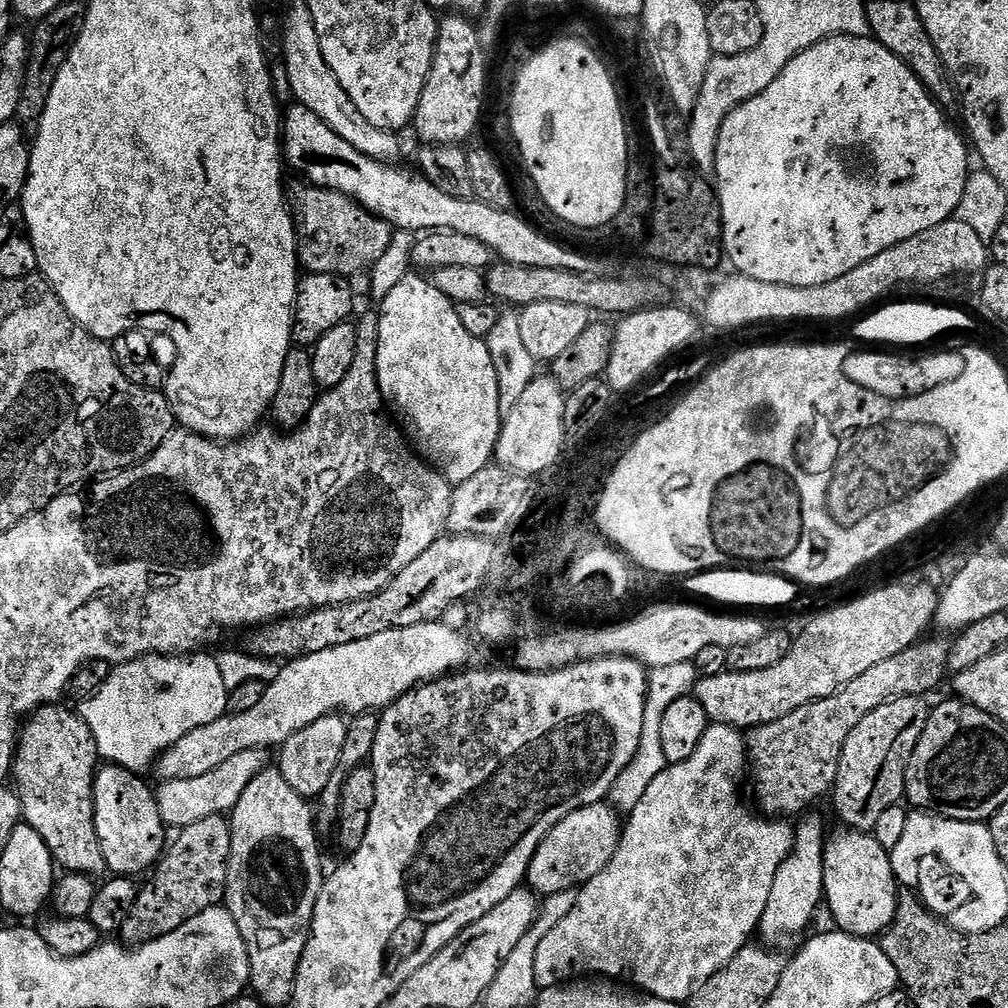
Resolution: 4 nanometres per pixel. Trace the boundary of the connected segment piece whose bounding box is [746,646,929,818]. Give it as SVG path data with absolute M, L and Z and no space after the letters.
M909 646L894 658L870 666L866 674L858 674L858 678L834 694L810 702L774 722L751 729L746 736L746 760L750 772L752 768L756 796L761 800L759 811L768 818L799 817L808 810L803 808L810 807L819 796L833 791L836 776L841 775L840 759L846 738L850 738L850 730L854 730L866 714L898 696L924 698L928 695L924 688L922 654L919 647Z

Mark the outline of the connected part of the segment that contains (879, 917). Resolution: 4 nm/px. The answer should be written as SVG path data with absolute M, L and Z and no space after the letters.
M844 830L837 836L829 835L824 846L824 894L826 908L832 911L836 919L835 927L852 936L876 938L888 931L896 919L896 908L900 905L896 868L893 865L889 849L876 841L875 835L864 833L864 830Z

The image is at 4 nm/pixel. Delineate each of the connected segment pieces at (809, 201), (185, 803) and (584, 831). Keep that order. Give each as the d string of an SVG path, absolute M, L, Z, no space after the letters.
M871 35L831 36L802 50L789 61L766 90L733 108L721 124L717 136L720 173L715 179L718 181L724 236L746 236L746 246L760 246L762 264L828 264L828 250L850 250L850 244L860 244L860 248L868 248L868 256L874 258L890 250L898 242L906 242L906 238L914 238L914 234L930 230L930 226L938 226L953 219L960 203L964 201L965 191L970 183L970 148L965 139L962 136L960 138L944 121L939 106L931 99L935 100L920 79Z
M234 754L234 758L226 758L220 768L207 776L198 778L182 778L181 780L165 780L155 789L156 805L165 825L169 829L179 830L194 822L202 822L202 818L210 818L231 813L232 808L242 798L242 790L253 780L257 769L252 768L253 757L248 754Z
M587 804L563 813L565 816L545 834L528 864L527 887L541 897L571 893L577 886L593 880L614 858L620 844L621 821L616 821L615 814L606 805Z

